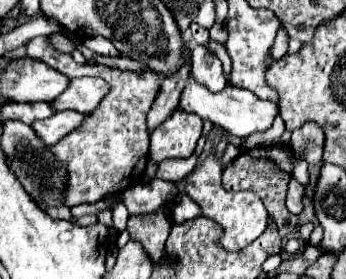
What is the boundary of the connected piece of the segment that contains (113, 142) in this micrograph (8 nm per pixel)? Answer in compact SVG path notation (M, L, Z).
M45 36L27 42L25 50L29 58L45 62L47 66L53 66L55 70L67 74L69 78L99 76L111 86L109 94L103 98L97 110L93 110L93 114L85 118L81 128L73 130L73 134L57 142L57 146L51 146L53 154L59 160L63 160L69 168L69 190L65 196L65 204L67 206L93 204L103 200L105 196L119 194L125 188L137 184L143 176L147 156L149 156L149 134L147 134L145 118L159 92L157 76L149 68L145 68L141 74L135 74L135 72L123 72L99 64L77 64L71 58L71 54L53 50Z

